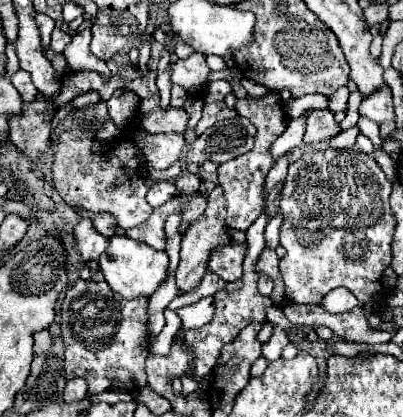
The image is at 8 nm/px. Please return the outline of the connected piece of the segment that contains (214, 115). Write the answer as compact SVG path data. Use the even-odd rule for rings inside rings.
M216 101L216 103L206 103L204 109L202 109L202 117L196 125L196 135L202 135L208 127L216 125L218 121L224 121L224 119L230 119L234 117L236 111L234 109L228 109L224 101Z

